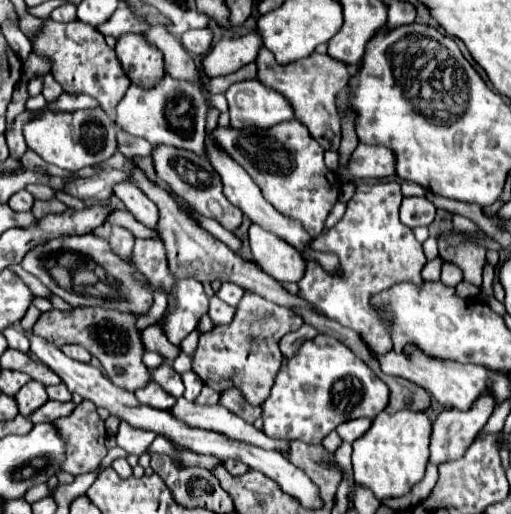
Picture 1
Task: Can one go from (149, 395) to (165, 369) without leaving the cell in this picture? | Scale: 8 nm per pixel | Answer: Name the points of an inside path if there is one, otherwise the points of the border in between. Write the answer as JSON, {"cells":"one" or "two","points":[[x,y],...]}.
{"cells":"two","points":[[151,381],[158,384],[159,387],[163,388],[163,391],[168,392],[170,396],[174,396],[174,398],[177,399]]}

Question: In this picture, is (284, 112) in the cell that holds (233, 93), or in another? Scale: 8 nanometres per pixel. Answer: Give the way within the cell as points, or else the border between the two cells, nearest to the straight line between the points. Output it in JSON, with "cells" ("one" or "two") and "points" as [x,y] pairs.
{"cells":"one","points":[[231,100],[238,114]]}

